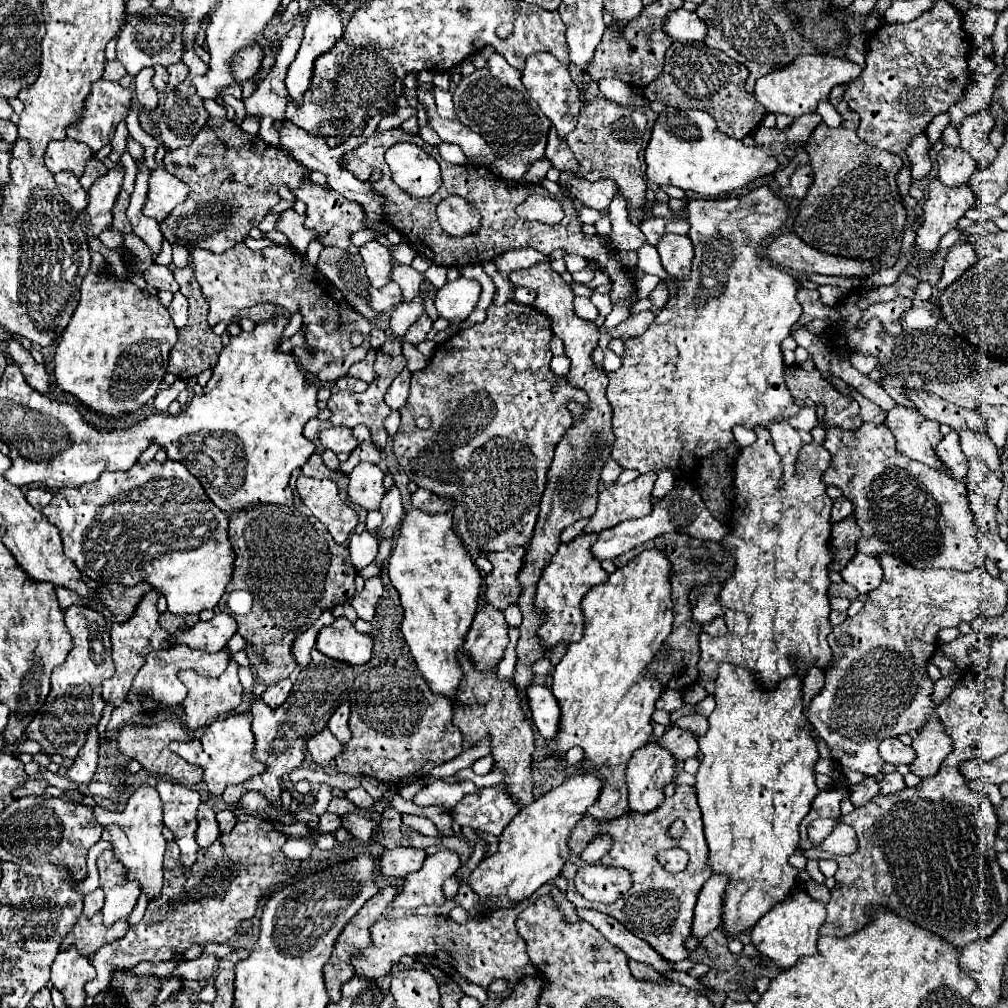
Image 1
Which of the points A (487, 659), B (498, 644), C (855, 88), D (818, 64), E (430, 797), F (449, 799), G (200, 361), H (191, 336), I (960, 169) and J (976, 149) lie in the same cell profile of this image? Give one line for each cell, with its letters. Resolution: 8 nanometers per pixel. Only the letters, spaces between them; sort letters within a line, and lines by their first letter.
A B
C
D
E F
G H
I
J

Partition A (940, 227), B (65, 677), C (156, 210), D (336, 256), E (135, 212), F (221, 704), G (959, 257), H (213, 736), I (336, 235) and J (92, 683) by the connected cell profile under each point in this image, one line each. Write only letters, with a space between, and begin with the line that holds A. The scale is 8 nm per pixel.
A
B J
C
D
E
F
G
H
I

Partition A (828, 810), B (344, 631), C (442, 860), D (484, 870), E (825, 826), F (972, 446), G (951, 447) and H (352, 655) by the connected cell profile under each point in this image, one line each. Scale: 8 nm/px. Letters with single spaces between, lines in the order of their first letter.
A
B H
C
D
E
F
G

